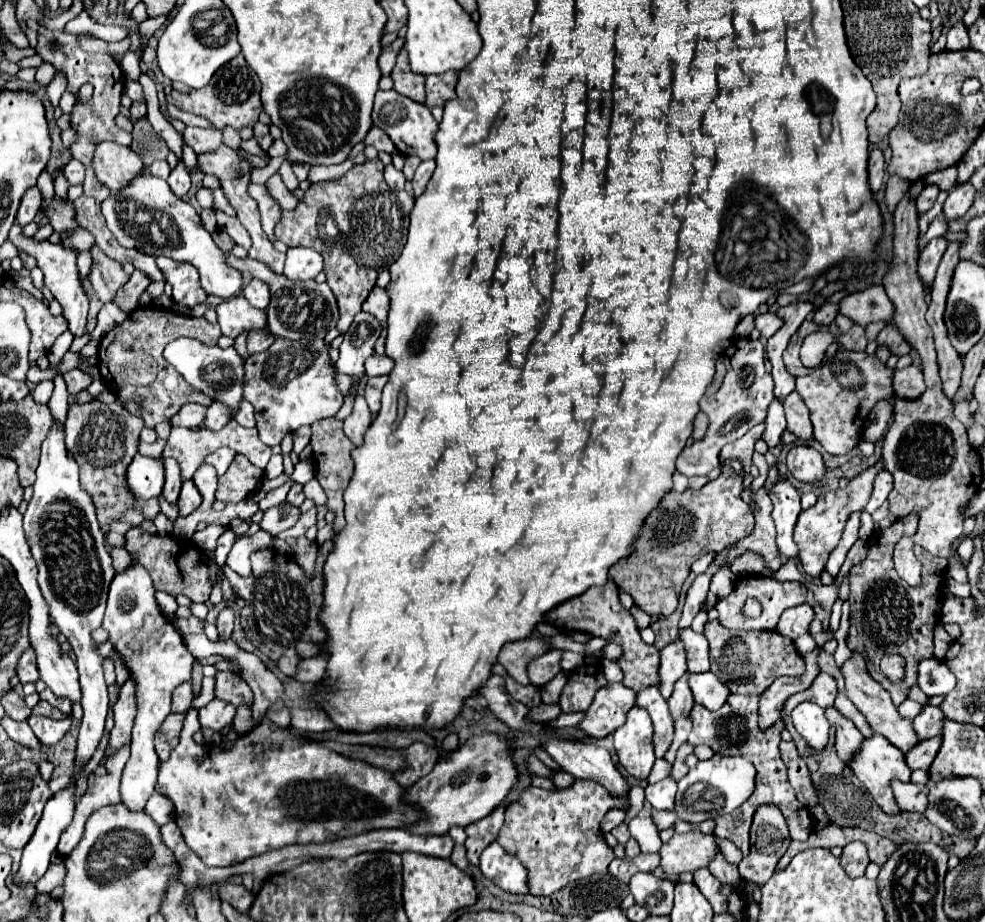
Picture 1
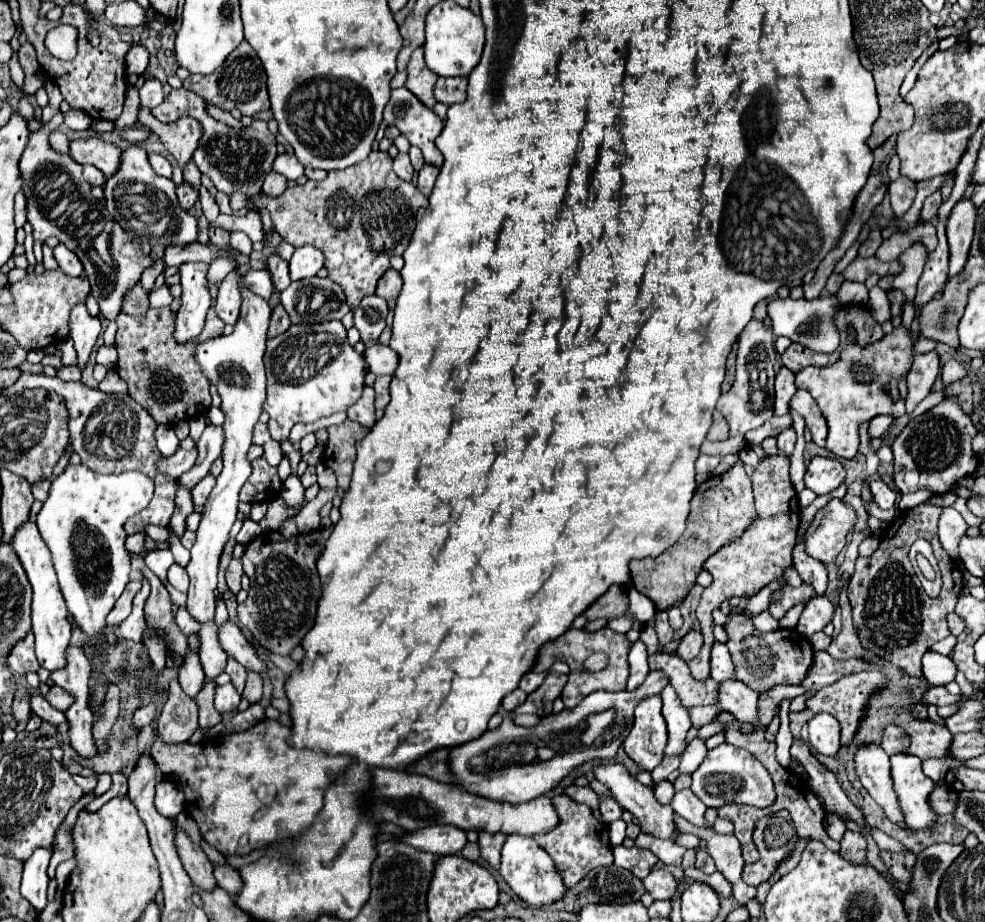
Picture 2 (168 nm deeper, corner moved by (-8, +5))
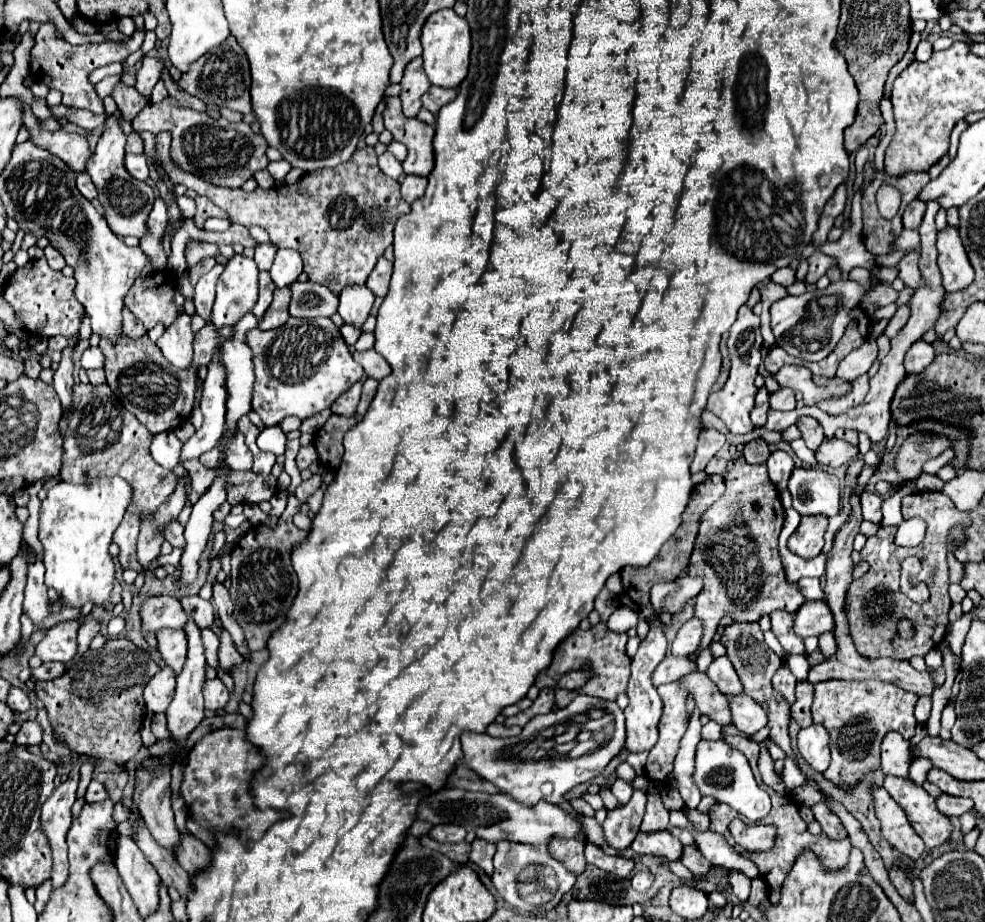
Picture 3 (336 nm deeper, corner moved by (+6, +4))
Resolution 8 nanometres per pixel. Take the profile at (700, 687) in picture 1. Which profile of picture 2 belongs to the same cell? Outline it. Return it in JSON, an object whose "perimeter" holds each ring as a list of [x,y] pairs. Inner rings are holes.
{"perimeter":[[[725,681],[719,689],[719,705],[729,711],[735,719],[749,725],[759,725],[757,717],[759,693],[743,685],[741,681]]]}

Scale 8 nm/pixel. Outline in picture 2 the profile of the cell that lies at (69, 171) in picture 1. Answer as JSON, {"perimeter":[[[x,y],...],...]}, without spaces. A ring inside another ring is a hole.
{"perimeter":[[[85,165],[83,167],[83,177],[85,177],[85,181],[89,185],[99,185],[99,187],[103,187],[105,181],[107,181],[107,177],[103,177],[103,173],[99,169],[91,167],[91,165]]]}

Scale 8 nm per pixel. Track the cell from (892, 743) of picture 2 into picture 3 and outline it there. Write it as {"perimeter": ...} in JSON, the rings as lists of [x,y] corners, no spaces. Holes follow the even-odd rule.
{"perimeter":[[[887,732],[881,742],[881,768],[885,774],[907,776],[909,770],[909,742],[899,732]]]}

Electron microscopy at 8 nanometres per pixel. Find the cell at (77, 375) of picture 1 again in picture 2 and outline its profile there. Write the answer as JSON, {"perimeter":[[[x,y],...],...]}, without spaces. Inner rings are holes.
{"perimeter":[[[75,365],[61,367],[61,369],[57,369],[57,377],[63,381],[81,381],[81,371],[77,371]]]}

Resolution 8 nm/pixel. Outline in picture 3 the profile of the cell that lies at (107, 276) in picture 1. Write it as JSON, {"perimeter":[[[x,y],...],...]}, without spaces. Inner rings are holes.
{"perimeter":[[[123,308],[123,332],[129,338],[139,338],[139,336],[147,334],[147,328],[141,324],[141,320],[135,314],[131,314],[129,308]]]}

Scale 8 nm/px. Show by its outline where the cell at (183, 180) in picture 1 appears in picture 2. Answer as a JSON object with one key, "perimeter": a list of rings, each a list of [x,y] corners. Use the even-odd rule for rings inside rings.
{"perimeter":[[[183,183],[183,185],[177,187],[177,197],[179,197],[179,207],[181,207],[183,211],[189,211],[189,209],[195,205],[199,193],[197,193],[191,185]]]}

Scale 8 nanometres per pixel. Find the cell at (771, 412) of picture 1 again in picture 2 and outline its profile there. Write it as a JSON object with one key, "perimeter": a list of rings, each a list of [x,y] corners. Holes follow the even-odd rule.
{"perimeter":[[[791,427],[791,429],[785,429],[785,431],[777,437],[777,441],[779,441],[779,449],[781,449],[787,457],[791,457],[793,447],[795,447],[795,431],[793,431],[793,427]]]}

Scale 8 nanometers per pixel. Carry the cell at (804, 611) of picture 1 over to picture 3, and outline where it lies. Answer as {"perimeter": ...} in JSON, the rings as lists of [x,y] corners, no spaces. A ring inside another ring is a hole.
{"perimeter":[[[823,600],[805,602],[797,614],[793,614],[793,630],[801,636],[819,636],[823,632],[833,630],[833,614],[829,612],[827,604]]]}

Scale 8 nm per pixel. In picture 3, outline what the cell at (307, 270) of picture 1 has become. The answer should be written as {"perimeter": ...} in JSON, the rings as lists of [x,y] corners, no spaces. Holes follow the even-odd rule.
{"perimeter":[[[279,250],[269,272],[271,272],[271,280],[279,288],[289,286],[303,272],[303,260],[295,250]]]}

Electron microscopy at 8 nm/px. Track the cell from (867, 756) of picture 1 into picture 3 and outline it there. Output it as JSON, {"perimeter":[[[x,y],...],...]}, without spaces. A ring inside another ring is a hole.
{"perimeter":[[[889,774],[885,776],[883,788],[905,810],[909,824],[923,838],[927,848],[935,848],[949,838],[949,818],[937,810],[935,798],[931,798],[919,784],[909,778]]]}

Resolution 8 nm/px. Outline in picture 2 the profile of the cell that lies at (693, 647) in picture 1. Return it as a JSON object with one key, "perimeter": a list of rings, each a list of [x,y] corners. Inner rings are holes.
{"perimeter":[[[715,643],[711,651],[711,677],[719,683],[727,679],[735,679],[735,667],[733,667],[729,649],[721,643]]]}

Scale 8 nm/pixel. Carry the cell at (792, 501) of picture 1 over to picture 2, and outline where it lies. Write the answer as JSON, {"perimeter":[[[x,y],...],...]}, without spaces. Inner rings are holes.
{"perimeter":[[[803,543],[793,549],[793,567],[797,569],[799,577],[815,589],[817,595],[825,593],[825,589],[827,589],[827,569],[825,569],[823,563],[819,563],[817,559],[813,559],[805,553]]]}

